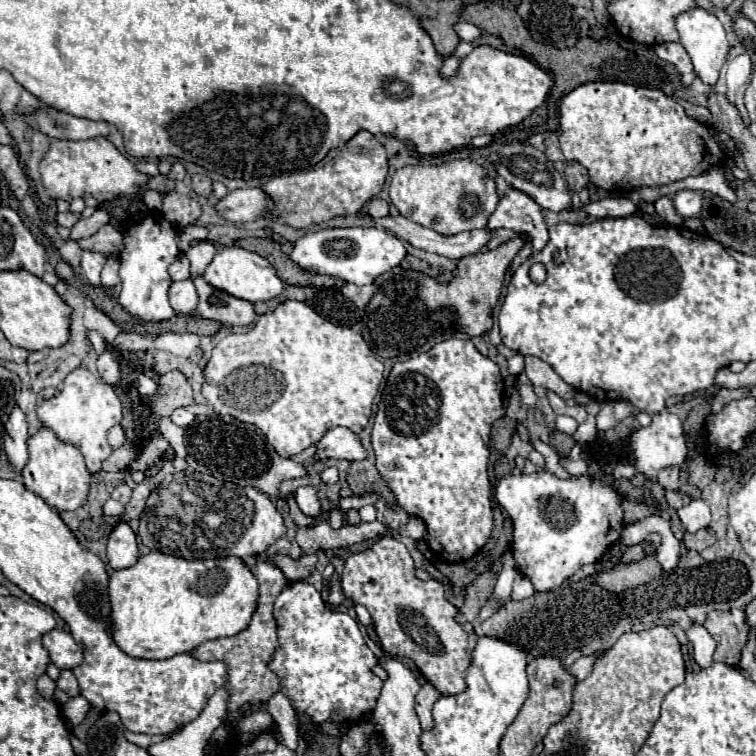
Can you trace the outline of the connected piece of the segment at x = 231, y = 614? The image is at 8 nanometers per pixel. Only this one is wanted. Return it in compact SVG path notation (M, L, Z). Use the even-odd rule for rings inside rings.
M149 552L137 560L135 566L109 572L109 602L111 626L109 634L115 644L133 658L165 660L175 654L189 652L199 644L223 636L233 636L249 626L253 606L257 606L257 580L247 564L239 558L215 560L185 560L161 552Z

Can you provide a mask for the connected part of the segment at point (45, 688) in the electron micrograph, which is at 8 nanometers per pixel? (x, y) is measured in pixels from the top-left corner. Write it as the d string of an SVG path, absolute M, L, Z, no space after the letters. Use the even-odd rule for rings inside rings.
M43 674L43 676L39 676L37 678L37 690L39 690L39 694L43 696L43 698L47 698L47 700L53 700L53 692L55 692L55 682L47 676L47 674Z

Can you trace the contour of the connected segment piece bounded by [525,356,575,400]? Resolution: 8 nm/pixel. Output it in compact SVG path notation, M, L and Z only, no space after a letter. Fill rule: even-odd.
M525 356L525 362L527 362L525 374L527 374L527 378L531 380L533 386L543 386L543 388L555 392L557 396L561 396L565 400L573 398L575 388L569 386L567 382L563 382L563 378L557 376L555 370L549 364L545 364L545 362L541 362L539 358L533 358L533 356Z

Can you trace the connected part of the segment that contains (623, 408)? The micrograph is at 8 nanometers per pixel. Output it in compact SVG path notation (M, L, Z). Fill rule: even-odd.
M619 400L614 402L614 416L615 419L619 422L625 420L629 414L637 414L639 410L633 408L631 404L627 404L627 401Z

